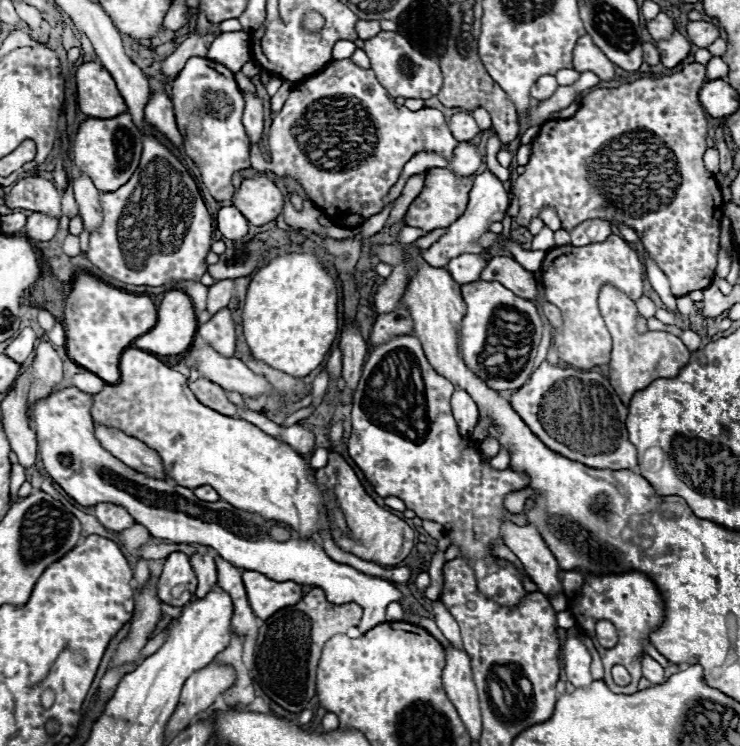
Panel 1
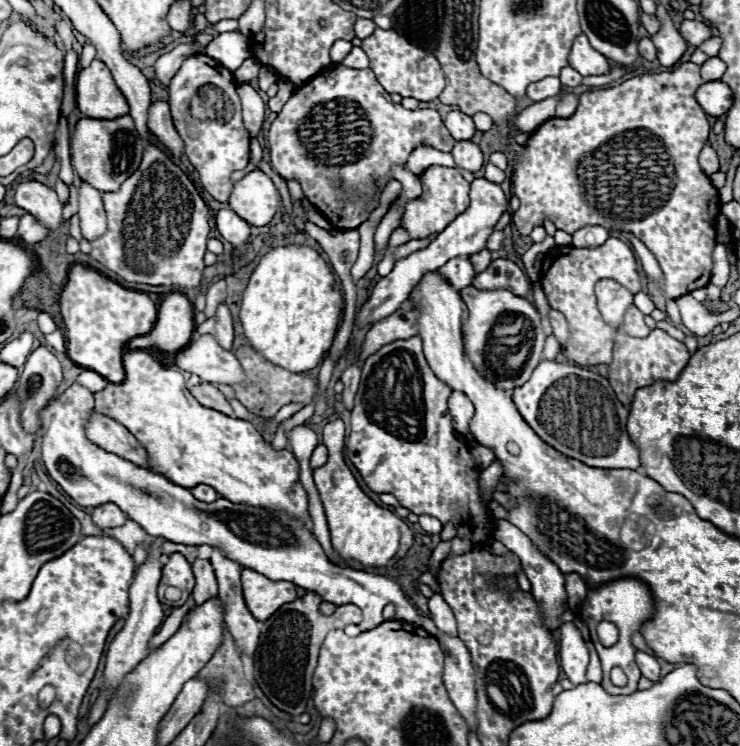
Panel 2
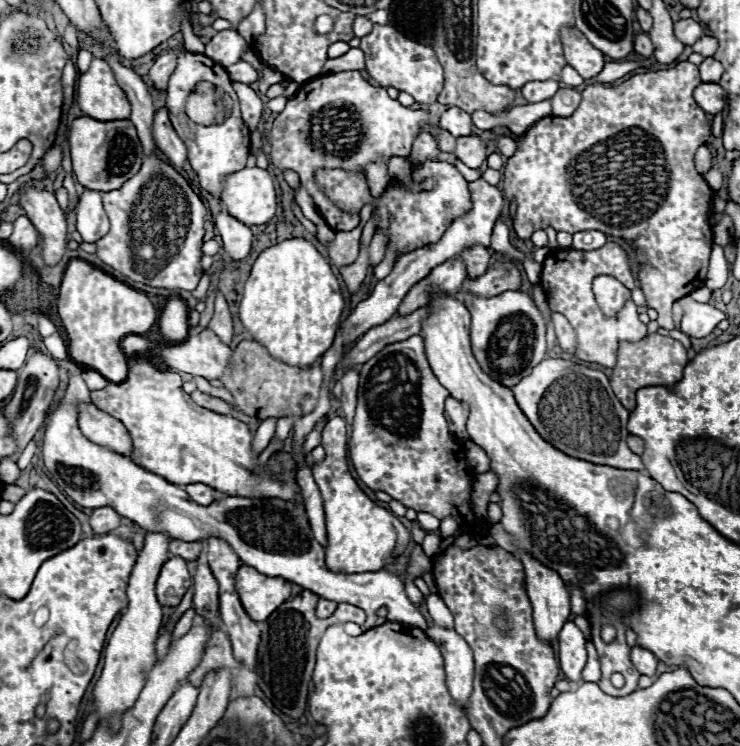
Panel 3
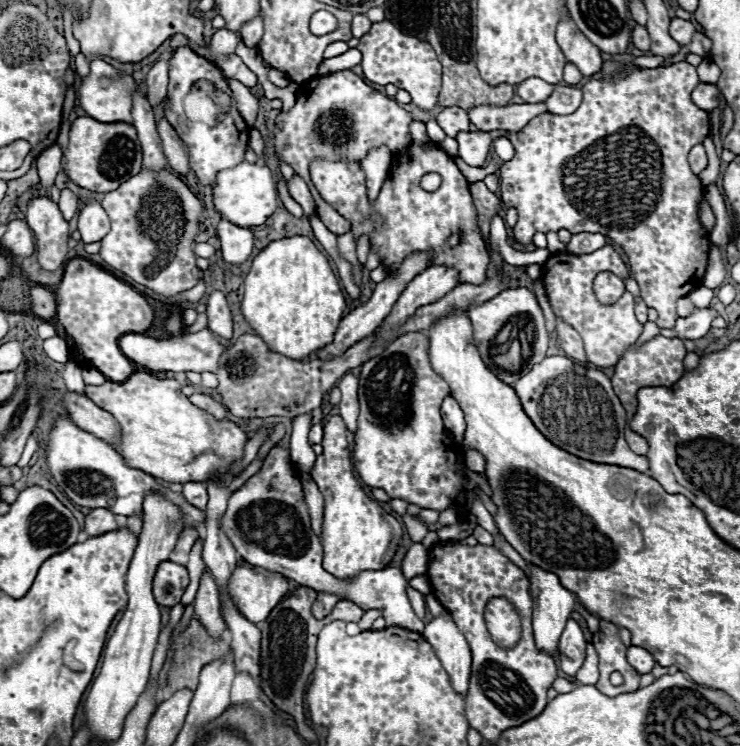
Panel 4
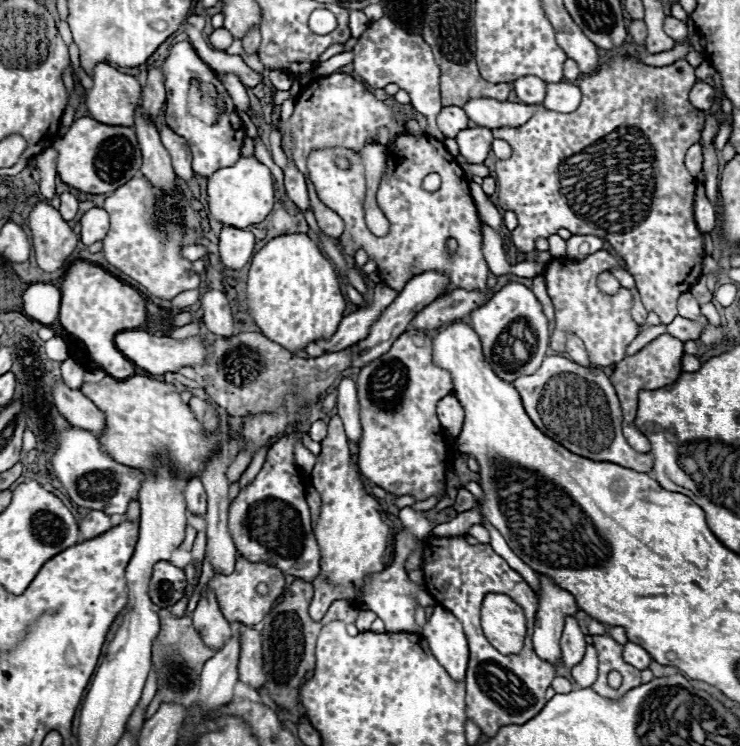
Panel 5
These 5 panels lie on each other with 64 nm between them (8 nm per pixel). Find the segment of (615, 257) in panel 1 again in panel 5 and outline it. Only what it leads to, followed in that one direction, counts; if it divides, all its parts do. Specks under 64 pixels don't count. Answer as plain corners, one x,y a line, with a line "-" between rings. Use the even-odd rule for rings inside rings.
600,250
582,262
574,262
568,258
554,258
548,262
544,272
548,296
552,298
556,308
554,332
576,334
586,344
590,362
594,366
610,366
620,362
624,358
622,348
626,350
626,346
638,334
638,324
630,318
633,305
631,291
621,287
614,296
606,296
596,286
596,278
602,272
616,266
620,266
618,260
608,250

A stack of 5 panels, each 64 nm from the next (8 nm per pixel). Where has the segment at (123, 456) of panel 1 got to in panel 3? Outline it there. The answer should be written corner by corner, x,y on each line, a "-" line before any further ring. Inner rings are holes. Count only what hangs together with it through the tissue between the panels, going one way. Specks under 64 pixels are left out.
76,404
78,408
78,426
84,436
96,444
108,446
122,456
132,454
132,442
120,420
98,410
94,404

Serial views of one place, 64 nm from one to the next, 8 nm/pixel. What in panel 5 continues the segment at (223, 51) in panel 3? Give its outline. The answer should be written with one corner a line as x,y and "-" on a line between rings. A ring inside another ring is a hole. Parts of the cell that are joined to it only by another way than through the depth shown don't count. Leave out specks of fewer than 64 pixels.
216,28
216,30
210,34
210,44
212,44
212,48
216,48
216,50
226,50
226,48
232,44
232,34
230,34
226,28

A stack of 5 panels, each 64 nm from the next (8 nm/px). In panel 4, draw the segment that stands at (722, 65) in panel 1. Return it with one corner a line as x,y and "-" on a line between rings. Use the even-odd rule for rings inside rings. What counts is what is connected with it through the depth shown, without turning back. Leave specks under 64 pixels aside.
704,58
704,62
698,66
698,76
700,76
700,82
716,84
716,80
720,76
720,68
710,58

